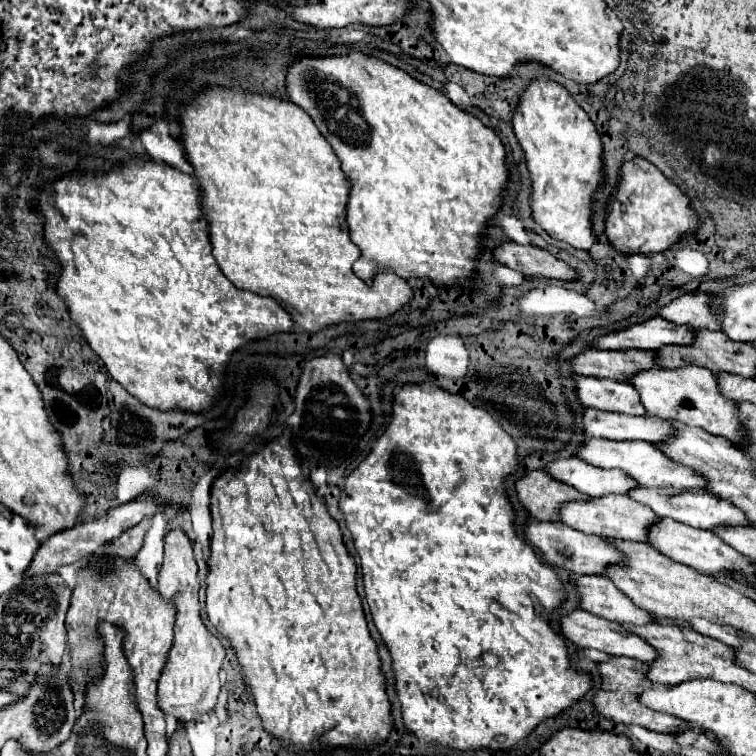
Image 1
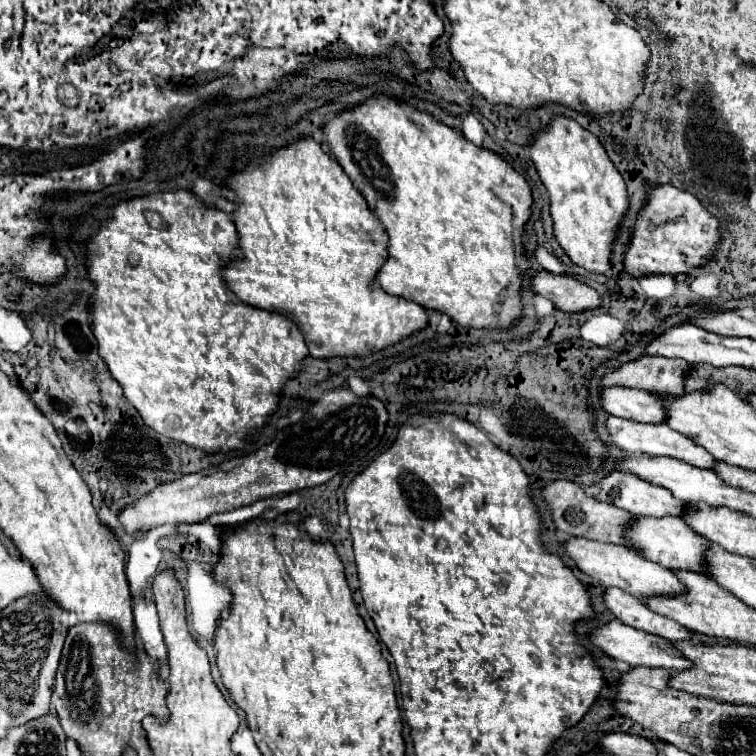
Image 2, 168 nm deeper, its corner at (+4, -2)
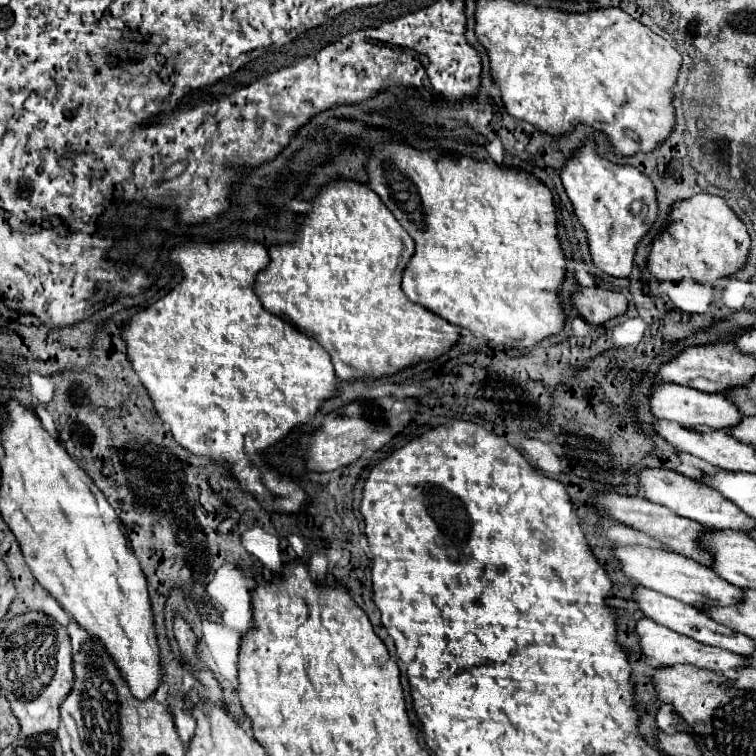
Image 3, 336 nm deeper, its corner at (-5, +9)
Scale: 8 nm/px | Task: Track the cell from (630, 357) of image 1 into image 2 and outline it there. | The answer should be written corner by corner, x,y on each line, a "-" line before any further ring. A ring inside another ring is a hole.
641,356
603,374
603,386
627,386
647,392
683,394
683,374
691,368
689,362
665,356

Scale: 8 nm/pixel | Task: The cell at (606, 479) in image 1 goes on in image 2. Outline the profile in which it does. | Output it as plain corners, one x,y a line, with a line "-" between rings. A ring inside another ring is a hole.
609,472
599,482
599,502
613,504
617,508
623,508
631,514
643,514
643,516
679,516
685,502
673,498
671,492
667,492
661,486
649,484
641,480
639,476
627,474
627,472

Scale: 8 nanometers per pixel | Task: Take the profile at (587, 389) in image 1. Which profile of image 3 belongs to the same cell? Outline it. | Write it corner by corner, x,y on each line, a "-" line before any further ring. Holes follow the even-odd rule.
676,383
656,385
650,395
650,405
652,405
652,413
658,419
668,419
668,421
676,421
682,425
692,425
692,427
706,425
712,429
724,429
724,427
736,427
742,421
738,407
732,401
728,401
722,393
710,395
710,393
702,393
702,391
676,385

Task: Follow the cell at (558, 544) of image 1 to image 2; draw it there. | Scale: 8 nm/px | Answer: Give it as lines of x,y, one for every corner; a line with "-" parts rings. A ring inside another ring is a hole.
569,538
565,542
561,542
563,552
577,564
577,568
587,574
589,578
597,580
603,586
617,586
637,598
643,596
657,596
657,594
683,594
685,588
683,584
667,570
661,568
655,562
643,560
639,554
635,554
633,550
625,548
625,546
617,546
617,544
603,544
603,542
593,542
589,538

